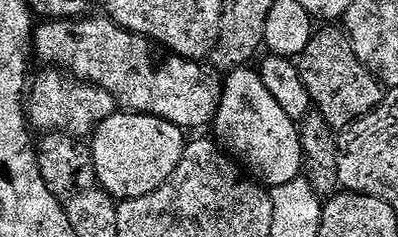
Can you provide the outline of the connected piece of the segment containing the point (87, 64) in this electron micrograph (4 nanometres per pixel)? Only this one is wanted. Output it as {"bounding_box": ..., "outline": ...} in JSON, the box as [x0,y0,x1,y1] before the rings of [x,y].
{"bounding_box":[32,17,221,129],"outline":[[[90,17],[42,22],[33,32],[32,54],[36,62],[38,59],[45,63],[41,65],[60,69],[78,81],[94,83],[111,93],[126,112],[157,115],[182,129],[208,128],[221,99],[218,80],[216,83],[200,62],[191,59],[169,57],[162,67],[156,67],[149,47],[150,40],[124,31],[112,19]]]}

